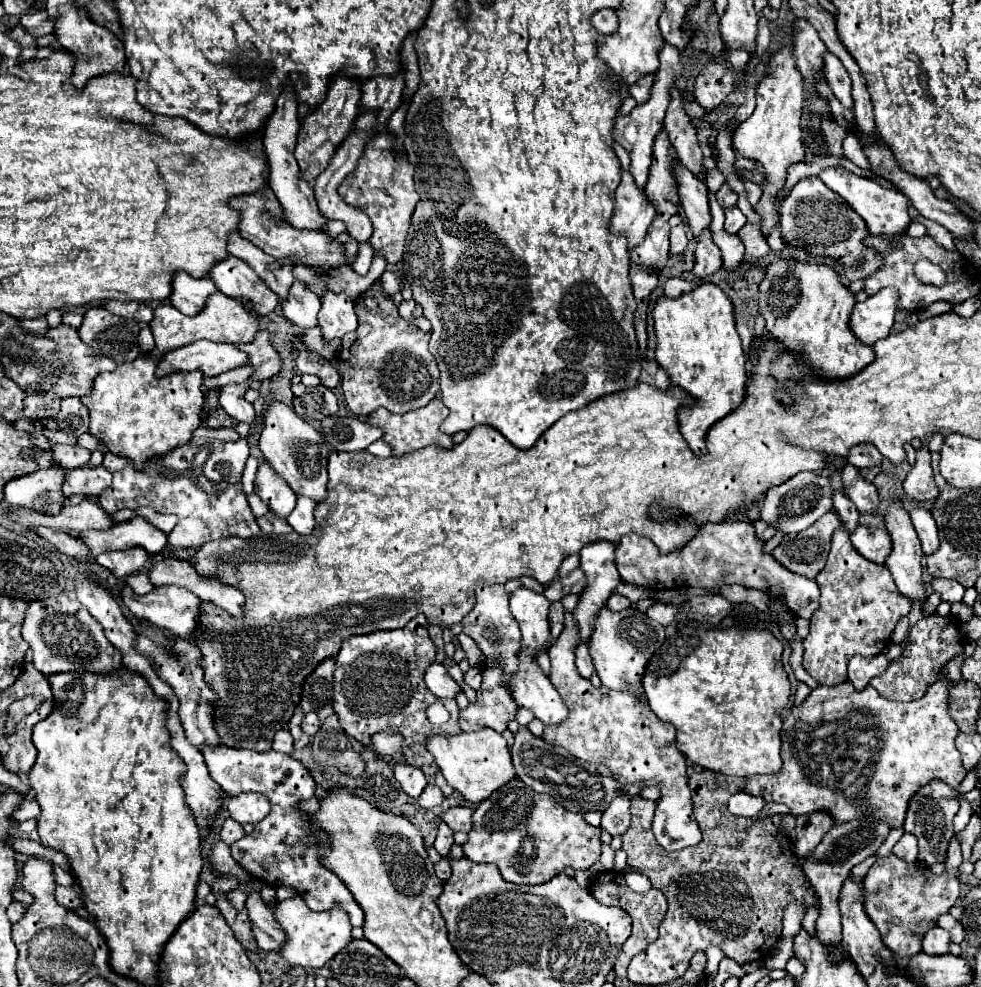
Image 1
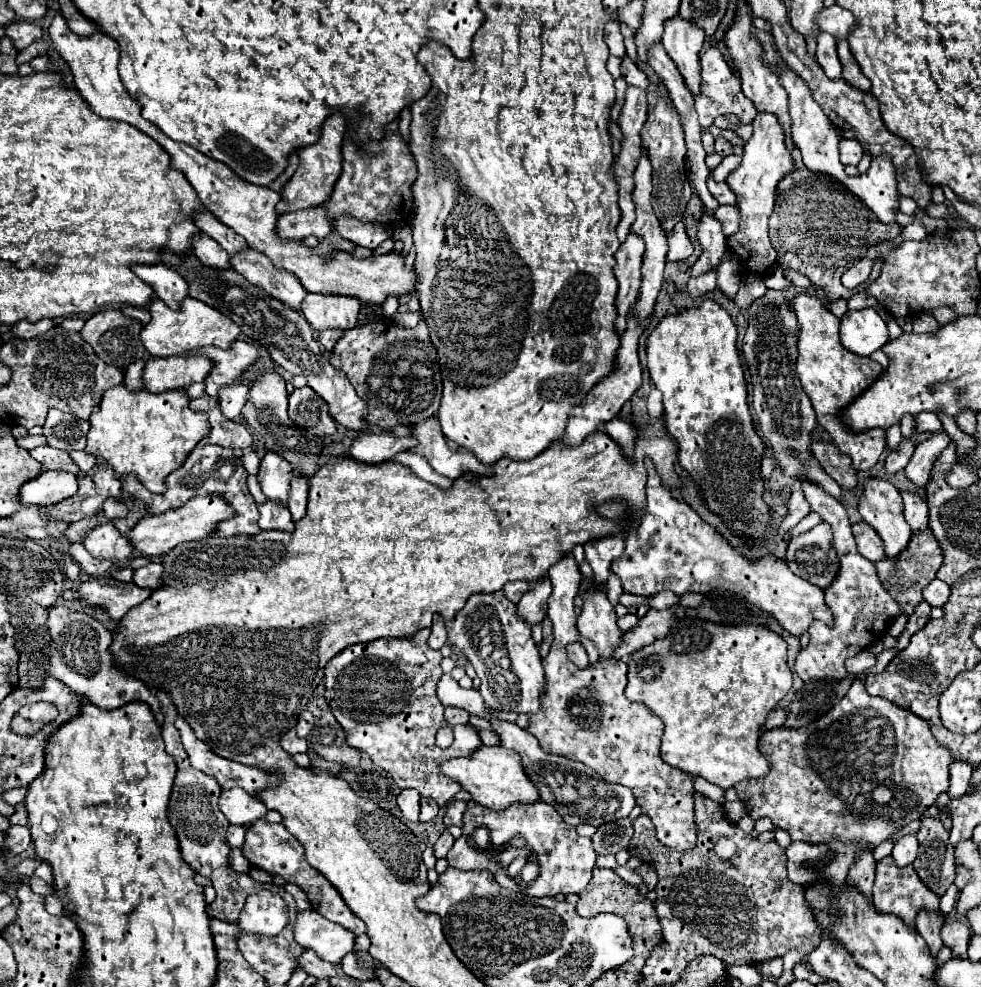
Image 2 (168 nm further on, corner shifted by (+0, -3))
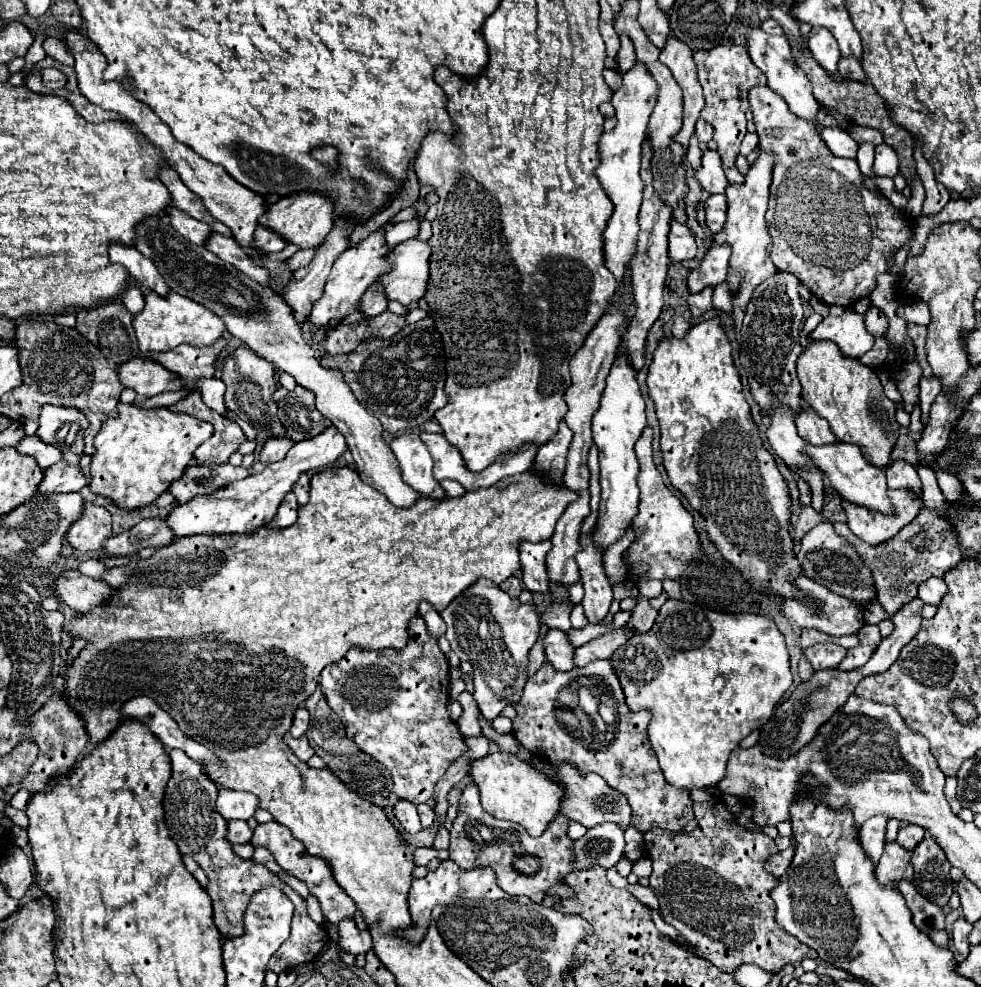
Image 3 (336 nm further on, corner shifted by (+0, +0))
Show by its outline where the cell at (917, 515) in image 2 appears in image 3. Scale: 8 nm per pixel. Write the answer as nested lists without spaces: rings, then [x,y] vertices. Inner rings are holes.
[[[895,461],[891,467],[887,467],[887,485],[889,489],[903,489],[911,497],[919,501],[921,507],[925,507],[923,491],[921,491],[921,479],[917,475],[917,469],[909,465],[907,461]]]

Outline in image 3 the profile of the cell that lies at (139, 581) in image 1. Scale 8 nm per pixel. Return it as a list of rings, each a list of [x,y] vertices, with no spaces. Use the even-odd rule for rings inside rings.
[[[87,559],[87,561],[83,561],[83,563],[79,565],[79,571],[81,571],[83,575],[89,575],[89,577],[93,577],[93,579],[99,579],[99,577],[103,577],[103,573],[107,571],[107,567],[105,567],[105,563],[101,563],[101,561],[97,561],[97,559]]]

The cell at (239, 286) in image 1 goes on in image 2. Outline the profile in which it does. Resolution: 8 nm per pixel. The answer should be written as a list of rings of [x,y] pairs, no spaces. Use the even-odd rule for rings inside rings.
[[[197,234],[191,240],[195,256],[205,264],[205,266],[215,266],[215,268],[229,268],[229,258],[227,252],[207,234]]]

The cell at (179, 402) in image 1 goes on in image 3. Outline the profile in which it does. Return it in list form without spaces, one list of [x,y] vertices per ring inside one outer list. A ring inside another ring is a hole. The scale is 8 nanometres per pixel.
[[[119,403],[117,417],[107,417],[95,437],[89,487],[125,509],[149,505],[183,475],[193,459],[193,451],[211,435],[211,423],[187,413],[173,413],[167,407],[143,409],[135,403]]]

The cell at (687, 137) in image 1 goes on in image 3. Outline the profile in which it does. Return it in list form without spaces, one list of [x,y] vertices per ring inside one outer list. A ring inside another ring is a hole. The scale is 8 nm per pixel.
[[[621,35],[621,51],[619,51],[619,55],[617,55],[617,63],[619,63],[617,71],[619,71],[621,75],[625,75],[627,69],[631,69],[631,67],[637,63],[633,45],[631,45],[631,41],[629,41],[625,35]]]

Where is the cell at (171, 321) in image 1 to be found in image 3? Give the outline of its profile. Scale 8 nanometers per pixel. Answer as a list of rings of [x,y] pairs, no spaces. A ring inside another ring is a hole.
[[[151,291],[145,293],[143,313],[139,313],[133,321],[135,321],[135,335],[139,341],[139,349],[143,353],[171,351],[181,343],[187,343],[193,347],[209,347],[225,333],[225,325],[215,313],[191,301],[189,297],[183,297],[171,291],[167,297],[159,297],[157,293],[151,293]]]

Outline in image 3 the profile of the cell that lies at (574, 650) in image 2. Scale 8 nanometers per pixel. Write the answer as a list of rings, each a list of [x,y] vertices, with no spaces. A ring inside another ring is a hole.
[[[551,629],[547,633],[547,637],[545,637],[545,653],[547,653],[547,661],[551,661],[557,671],[569,671],[569,669],[575,667],[573,665],[575,647],[567,639],[567,633],[563,633],[559,629]]]

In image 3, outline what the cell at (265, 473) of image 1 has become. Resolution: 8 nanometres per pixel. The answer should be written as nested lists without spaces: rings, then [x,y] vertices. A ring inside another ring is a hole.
[[[273,437],[273,439],[267,439],[267,443],[265,443],[263,449],[261,449],[259,459],[261,459],[261,463],[271,465],[271,463],[275,463],[275,461],[285,459],[285,455],[287,455],[287,451],[289,451],[291,447],[293,447],[293,441],[287,439],[287,437]]]

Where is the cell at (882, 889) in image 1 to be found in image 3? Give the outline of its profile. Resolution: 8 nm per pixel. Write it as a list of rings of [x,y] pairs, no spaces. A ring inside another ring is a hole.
[[[887,843],[885,851],[881,855],[881,861],[875,869],[875,877],[879,883],[887,885],[899,885],[901,881],[909,881],[913,883],[913,869],[909,863],[909,855],[903,847],[899,847],[897,843]]]

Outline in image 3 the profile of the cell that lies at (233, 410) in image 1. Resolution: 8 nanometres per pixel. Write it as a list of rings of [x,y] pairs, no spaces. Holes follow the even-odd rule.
[[[221,337],[215,345],[211,345],[207,349],[179,345],[177,349],[171,349],[167,353],[143,353],[143,355],[159,361],[169,371],[183,377],[183,383],[187,387],[191,387],[199,379],[215,377],[215,361],[225,347],[227,347],[227,339]]]

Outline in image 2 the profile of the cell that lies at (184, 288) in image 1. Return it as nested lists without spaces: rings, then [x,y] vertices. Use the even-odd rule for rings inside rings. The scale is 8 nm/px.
[[[163,262],[135,264],[133,272],[141,280],[145,280],[145,284],[153,288],[157,298],[161,298],[173,310],[177,310],[183,298],[187,298],[187,282],[175,270],[163,266]]]

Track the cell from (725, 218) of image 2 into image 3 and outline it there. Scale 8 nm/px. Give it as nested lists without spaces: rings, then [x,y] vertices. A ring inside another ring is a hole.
[[[709,195],[705,201],[705,211],[707,211],[707,227],[711,233],[719,233],[725,227],[727,221],[727,201],[725,195]]]

